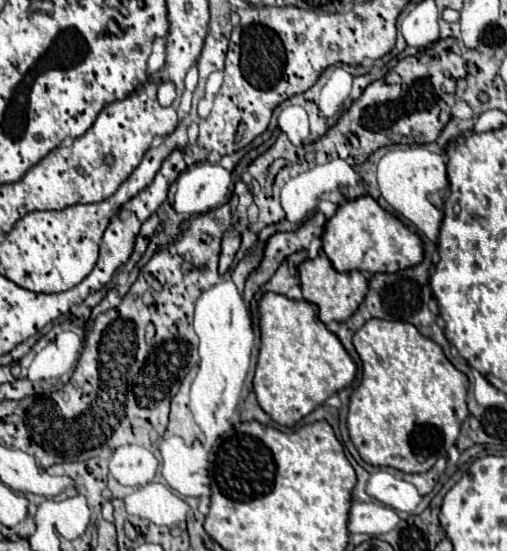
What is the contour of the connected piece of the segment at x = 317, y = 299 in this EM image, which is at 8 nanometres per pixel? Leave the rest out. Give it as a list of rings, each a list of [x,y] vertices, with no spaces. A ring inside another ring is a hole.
[[[319,254],[315,260],[305,260],[299,266],[299,280],[301,280],[301,290],[303,298],[311,304],[319,306],[319,318],[321,322],[329,324],[331,320],[343,322],[347,320],[355,308],[363,302],[363,296],[367,294],[367,280],[361,272],[351,270],[351,272],[337,272],[331,264],[331,260],[325,254]]]

